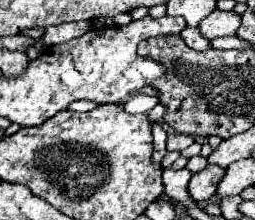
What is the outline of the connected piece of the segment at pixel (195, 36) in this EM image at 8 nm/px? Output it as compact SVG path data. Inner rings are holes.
M185 27L185 29L181 31L181 37L183 37L185 43L187 43L191 49L195 49L195 51L207 51L207 49L211 49L211 41L205 39L205 37L201 37L201 33L199 33L197 27Z

